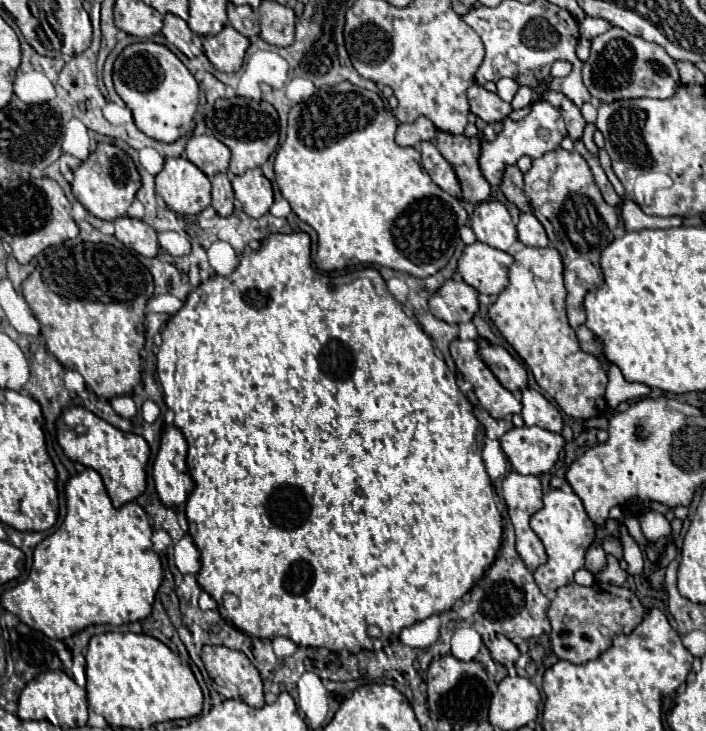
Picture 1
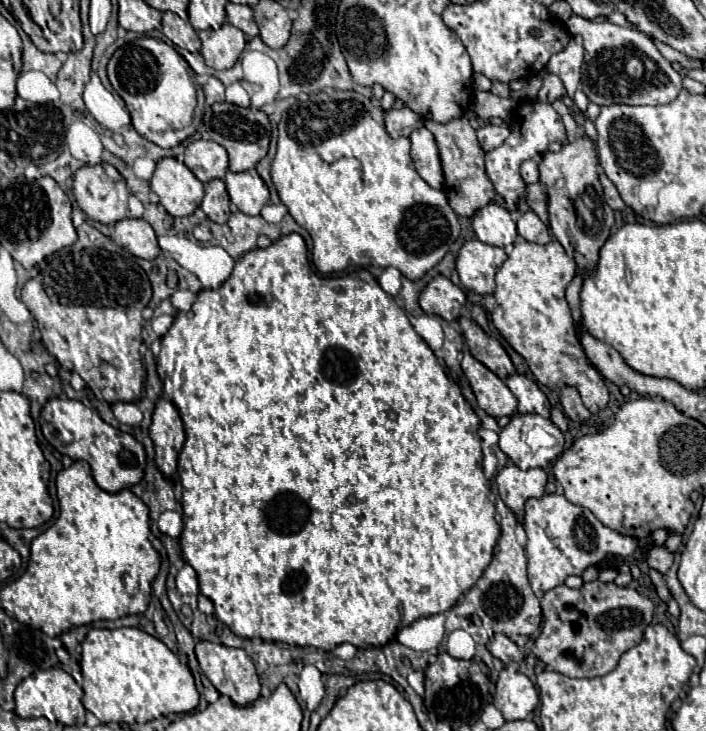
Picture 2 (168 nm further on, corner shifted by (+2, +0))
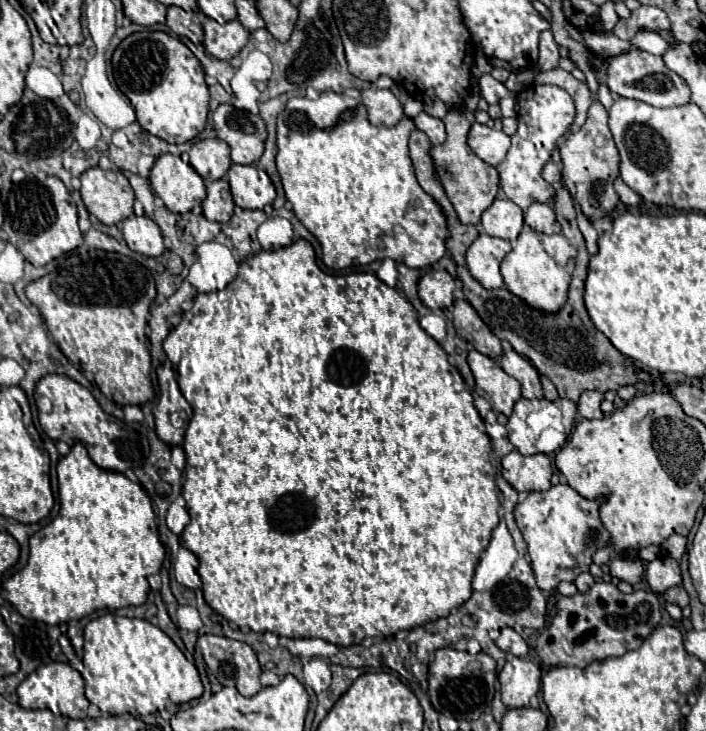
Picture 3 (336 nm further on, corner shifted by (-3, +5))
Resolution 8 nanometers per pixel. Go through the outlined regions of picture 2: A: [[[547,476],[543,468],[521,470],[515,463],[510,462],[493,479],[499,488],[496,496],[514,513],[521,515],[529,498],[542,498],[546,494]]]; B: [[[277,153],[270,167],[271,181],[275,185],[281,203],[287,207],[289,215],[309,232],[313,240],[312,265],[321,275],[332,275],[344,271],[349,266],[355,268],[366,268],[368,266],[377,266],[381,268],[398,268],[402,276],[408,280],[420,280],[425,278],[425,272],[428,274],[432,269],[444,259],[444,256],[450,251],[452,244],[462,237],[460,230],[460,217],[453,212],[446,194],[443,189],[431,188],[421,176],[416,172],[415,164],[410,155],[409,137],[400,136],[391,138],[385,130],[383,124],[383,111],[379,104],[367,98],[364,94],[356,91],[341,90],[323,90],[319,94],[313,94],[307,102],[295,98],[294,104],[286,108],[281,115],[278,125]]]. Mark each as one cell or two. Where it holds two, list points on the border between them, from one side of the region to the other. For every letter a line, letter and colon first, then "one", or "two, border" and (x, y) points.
A: one
B: one

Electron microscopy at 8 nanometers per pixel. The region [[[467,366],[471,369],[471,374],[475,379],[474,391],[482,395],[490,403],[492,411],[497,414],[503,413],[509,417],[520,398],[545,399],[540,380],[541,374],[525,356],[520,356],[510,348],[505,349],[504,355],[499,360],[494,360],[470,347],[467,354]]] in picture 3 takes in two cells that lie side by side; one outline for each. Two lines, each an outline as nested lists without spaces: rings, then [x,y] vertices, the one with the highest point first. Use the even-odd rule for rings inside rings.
[[[473,347],[467,354],[467,366],[475,379],[474,391],[490,403],[492,411],[509,417],[522,398],[520,382],[505,373],[497,360],[482,355]]]
[[[506,348],[497,363],[505,373],[520,382],[523,399],[545,399],[540,380],[541,374],[525,356],[520,356],[516,351]]]

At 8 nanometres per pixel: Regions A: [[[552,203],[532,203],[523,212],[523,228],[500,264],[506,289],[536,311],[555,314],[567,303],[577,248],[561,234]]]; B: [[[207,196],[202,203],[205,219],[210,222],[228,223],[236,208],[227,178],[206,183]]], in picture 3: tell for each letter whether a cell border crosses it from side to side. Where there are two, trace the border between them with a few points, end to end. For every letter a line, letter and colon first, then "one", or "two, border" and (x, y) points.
A: two, border (523, 224), (528, 224), (535, 230), (546, 234), (560, 234)
B: one

